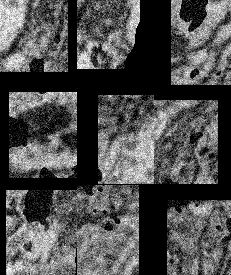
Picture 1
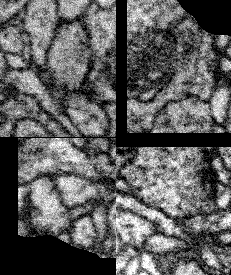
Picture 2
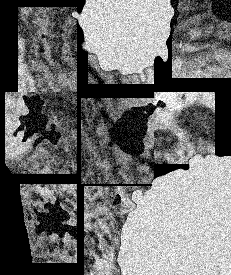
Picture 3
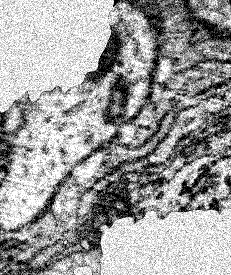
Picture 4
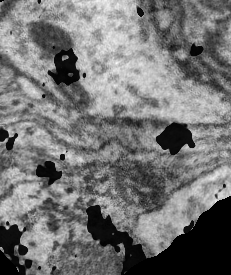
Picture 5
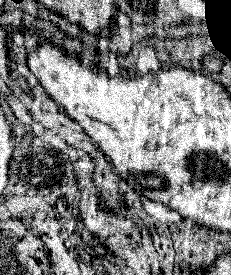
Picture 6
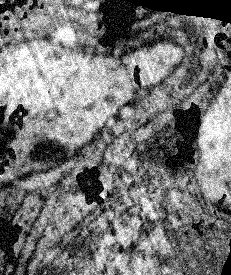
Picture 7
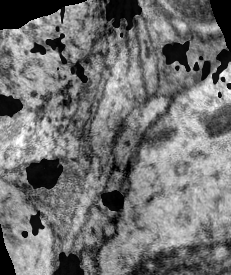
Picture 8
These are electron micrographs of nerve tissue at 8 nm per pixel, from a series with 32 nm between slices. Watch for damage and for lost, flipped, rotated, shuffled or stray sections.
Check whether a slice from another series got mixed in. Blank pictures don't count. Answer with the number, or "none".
2

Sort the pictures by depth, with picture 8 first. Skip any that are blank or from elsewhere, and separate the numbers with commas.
8, 7, 6, 5, 3, 4, 1

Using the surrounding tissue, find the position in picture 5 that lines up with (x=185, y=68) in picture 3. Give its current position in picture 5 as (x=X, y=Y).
(x=137, y=47)

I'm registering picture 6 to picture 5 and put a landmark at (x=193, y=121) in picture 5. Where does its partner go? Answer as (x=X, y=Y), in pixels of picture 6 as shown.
(x=48, y=91)

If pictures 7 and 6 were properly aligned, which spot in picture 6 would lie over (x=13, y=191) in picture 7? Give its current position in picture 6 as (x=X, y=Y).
(x=179, y=224)

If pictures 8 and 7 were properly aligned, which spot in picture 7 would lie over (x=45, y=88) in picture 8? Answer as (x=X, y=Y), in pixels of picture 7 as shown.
(x=127, y=257)

